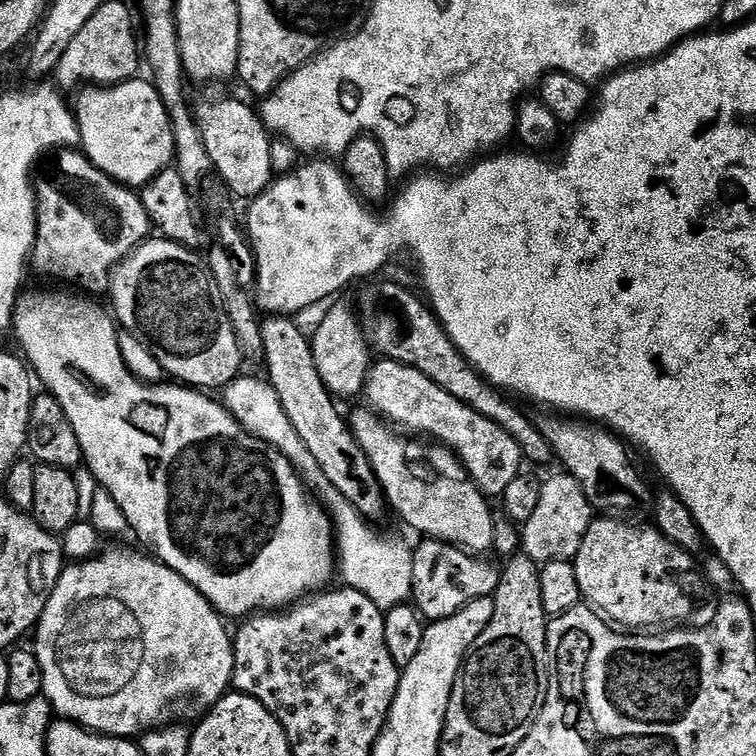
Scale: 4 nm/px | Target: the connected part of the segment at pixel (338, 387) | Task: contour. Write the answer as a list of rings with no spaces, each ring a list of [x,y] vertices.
[[[332,308],[324,316],[324,321],[316,328],[316,333],[311,333],[310,343],[314,356],[314,366],[325,387],[332,393],[333,397],[357,396],[361,395],[364,388],[364,381],[368,379],[368,369],[370,367],[370,349],[360,328],[360,320],[357,313],[351,308]]]

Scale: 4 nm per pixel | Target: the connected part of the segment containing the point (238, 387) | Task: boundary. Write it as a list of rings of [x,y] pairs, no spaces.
[[[252,374],[237,376],[229,384],[224,385],[222,403],[228,413],[244,427],[245,432],[256,436],[259,440],[265,440],[270,448],[274,448],[283,456],[288,457],[301,473],[313,471],[312,456],[305,450],[294,426],[290,426],[290,420],[286,418],[286,412],[282,410],[282,404],[278,402],[278,396],[274,394],[272,385],[268,383],[267,379],[257,378]]]

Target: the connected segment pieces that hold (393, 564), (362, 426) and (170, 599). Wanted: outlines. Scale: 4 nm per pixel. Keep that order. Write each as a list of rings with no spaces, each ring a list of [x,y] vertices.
[[[332,492],[329,495],[327,507],[330,509],[331,515],[334,517],[334,552],[338,557],[338,576],[340,576],[347,587],[358,590],[362,594],[366,594],[366,598],[370,598],[370,602],[374,602],[381,610],[396,608],[400,604],[407,604],[412,598],[412,554],[413,549],[407,548],[400,540],[391,540],[388,536],[383,536],[380,532],[375,532],[373,525],[365,520],[363,516],[357,512],[354,506],[350,506],[350,502],[346,502],[346,498],[342,498],[342,494]]]
[[[363,411],[350,416],[350,427],[378,478],[387,507],[391,511],[393,508],[414,531],[421,532],[421,537],[440,540],[443,544],[453,544],[455,548],[462,548],[465,552],[473,554],[491,553],[496,520],[494,515],[492,516],[491,510],[488,509],[489,501],[484,493],[469,480],[468,473],[464,471],[463,467],[457,466],[456,457],[443,444],[405,438],[399,431],[389,427],[375,412]]]
[[[112,548],[109,552],[103,552],[101,551],[90,560],[72,562],[65,567],[50,594],[48,605],[40,616],[40,623],[34,629],[34,637],[36,636],[34,653],[41,666],[42,692],[51,702],[53,713],[57,717],[71,720],[72,723],[82,725],[89,732],[98,732],[102,736],[136,738],[163,725],[165,723],[164,711],[171,704],[176,704],[179,700],[186,699],[187,696],[196,695],[205,706],[218,703],[232,688],[232,675],[234,674],[233,637],[224,629],[225,621],[220,613],[194,585],[186,582],[186,578],[182,578],[182,574],[170,570],[151,555],[143,551],[131,552],[128,548]]]

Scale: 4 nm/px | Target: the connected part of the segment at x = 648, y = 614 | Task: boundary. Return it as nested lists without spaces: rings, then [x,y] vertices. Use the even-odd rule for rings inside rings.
[[[596,518],[593,519],[591,526],[586,530],[586,534],[582,538],[582,546],[578,550],[576,557],[574,557],[574,574],[578,580],[578,590],[583,603],[587,607],[599,612],[601,616],[607,618],[613,625],[619,626],[624,630],[660,630],[665,626],[683,625],[680,623],[683,620],[690,619],[695,614],[696,604],[702,603],[704,595],[710,592],[708,584],[705,583],[705,577],[698,571],[698,564],[694,556],[686,549],[680,548],[670,538],[664,536],[657,527],[639,528],[638,525],[632,523],[636,522],[629,522],[624,518]]]

